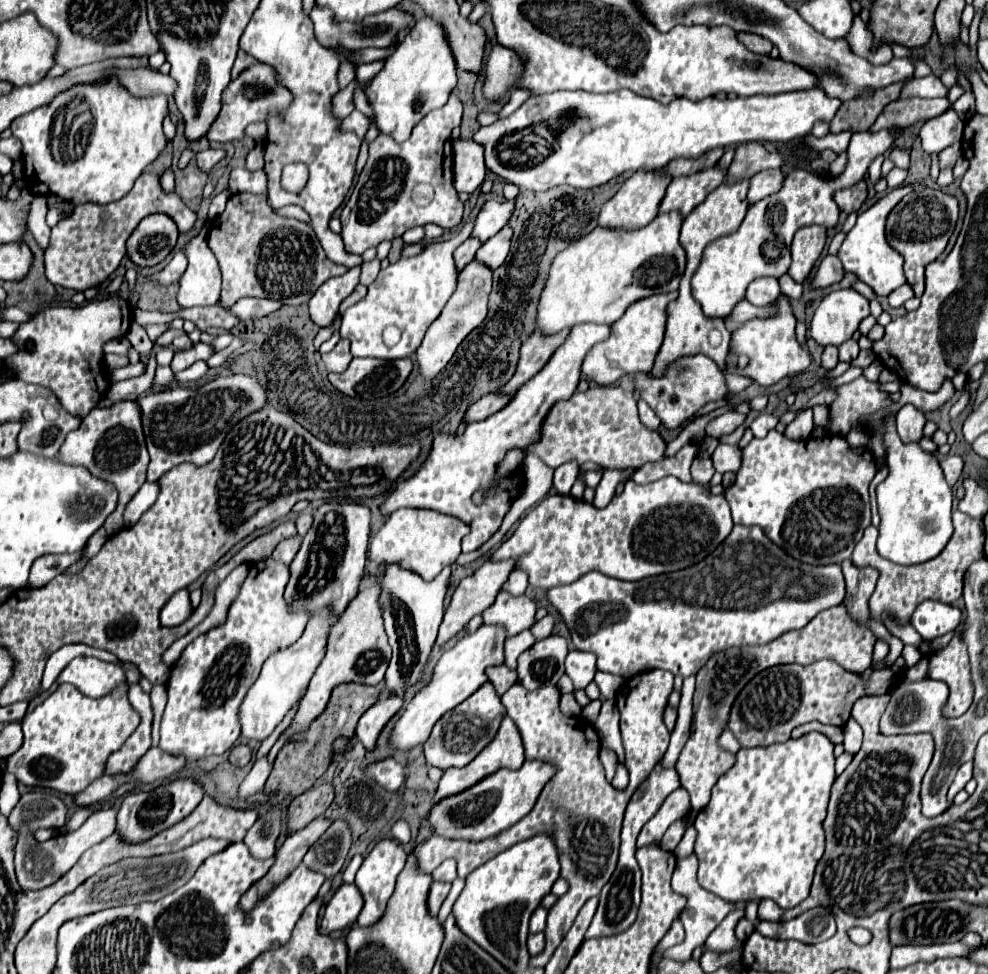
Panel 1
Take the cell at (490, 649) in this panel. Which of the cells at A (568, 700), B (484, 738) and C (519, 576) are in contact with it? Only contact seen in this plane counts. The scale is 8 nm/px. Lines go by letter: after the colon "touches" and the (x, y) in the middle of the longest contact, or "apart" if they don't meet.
A: apart
B: touches (452, 709)
C: apart

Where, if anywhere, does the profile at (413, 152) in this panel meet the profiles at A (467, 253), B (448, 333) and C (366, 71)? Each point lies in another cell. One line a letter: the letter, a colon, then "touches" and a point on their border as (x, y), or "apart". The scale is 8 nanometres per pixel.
A: apart
B: apart
C: apart

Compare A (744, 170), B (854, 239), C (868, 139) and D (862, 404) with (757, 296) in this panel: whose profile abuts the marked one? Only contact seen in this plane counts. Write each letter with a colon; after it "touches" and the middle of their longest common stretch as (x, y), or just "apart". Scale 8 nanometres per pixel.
A: apart
B: apart
C: touches (757, 279)
D: apart

